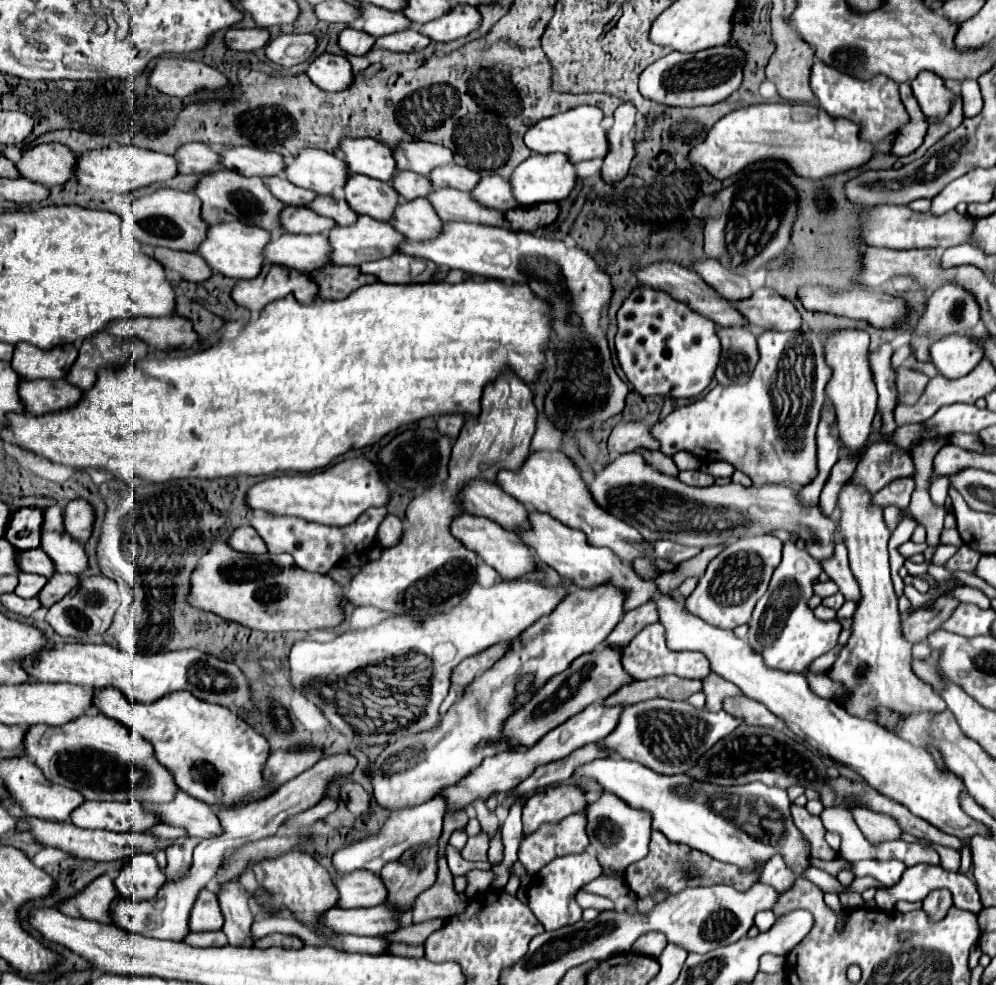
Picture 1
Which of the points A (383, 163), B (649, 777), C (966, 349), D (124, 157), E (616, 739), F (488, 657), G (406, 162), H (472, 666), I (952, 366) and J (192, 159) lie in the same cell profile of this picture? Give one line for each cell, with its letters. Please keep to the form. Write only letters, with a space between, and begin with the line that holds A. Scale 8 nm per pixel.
A
B
C I
D
E
F H
G
J

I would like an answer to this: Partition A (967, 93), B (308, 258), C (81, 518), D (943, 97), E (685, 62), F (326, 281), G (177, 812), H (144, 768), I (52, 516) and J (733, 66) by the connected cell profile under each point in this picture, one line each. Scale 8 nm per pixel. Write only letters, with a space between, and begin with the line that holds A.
A
B
C
D
E J
F
G
H
I

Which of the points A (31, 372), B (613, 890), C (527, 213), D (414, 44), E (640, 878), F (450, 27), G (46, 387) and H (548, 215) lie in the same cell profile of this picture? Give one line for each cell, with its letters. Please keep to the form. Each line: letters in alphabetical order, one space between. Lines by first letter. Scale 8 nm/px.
A
B
C H
D
E
F
G

